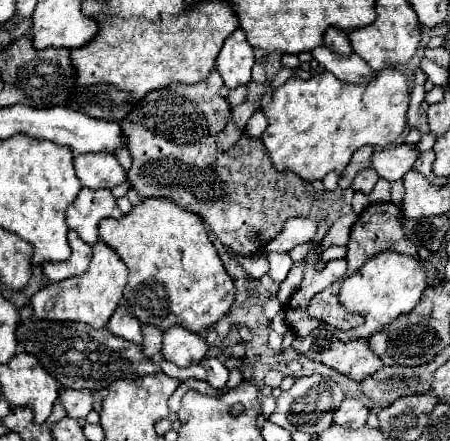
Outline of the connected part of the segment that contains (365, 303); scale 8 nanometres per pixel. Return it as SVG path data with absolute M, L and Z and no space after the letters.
M385 250L381 254L375 254L371 260L367 260L357 272L347 276L341 284L339 300L351 310L359 312L365 318L363 326L351 328L349 332L339 332L341 340L353 340L353 338L369 338L373 332L381 330L389 322L393 322L399 314L411 312L427 288L427 272L419 258L413 258L409 254Z

